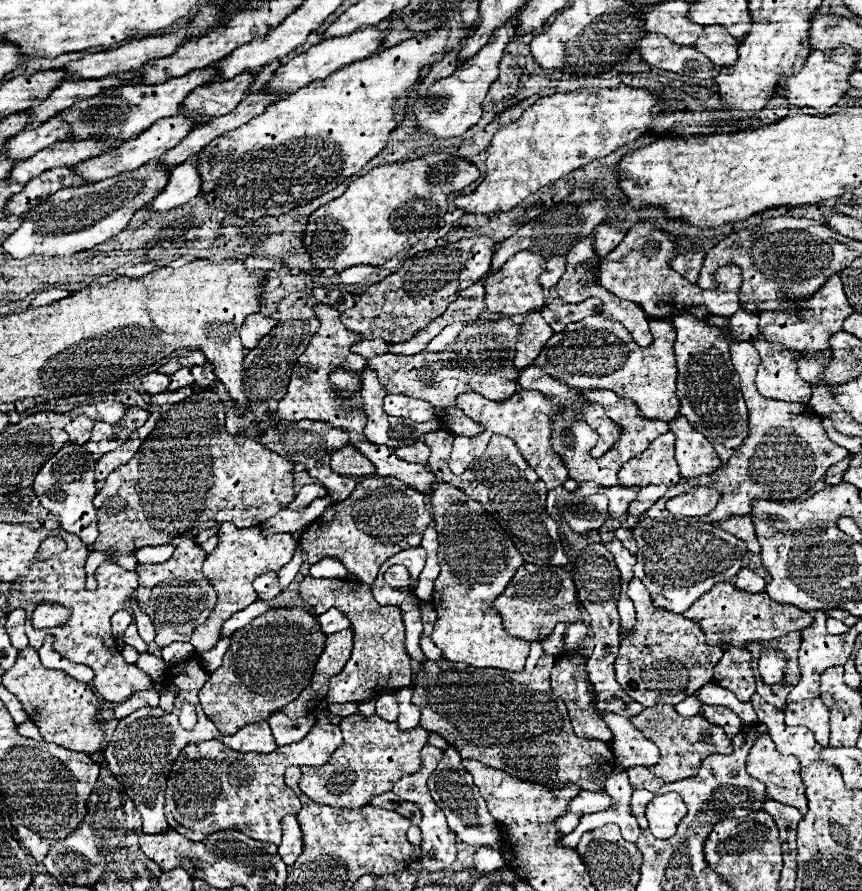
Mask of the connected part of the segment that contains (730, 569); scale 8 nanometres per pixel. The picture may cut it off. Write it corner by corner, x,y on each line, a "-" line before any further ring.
642,519
634,527
634,537
638,541
634,575
652,593
656,605
672,613
684,613
716,583
732,579
748,555
744,541
696,519

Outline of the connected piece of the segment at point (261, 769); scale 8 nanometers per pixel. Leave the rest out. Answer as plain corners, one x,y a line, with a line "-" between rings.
318,717
310,733
292,745
280,747
274,753
238,753
222,741
202,741
184,747
174,761
166,787
166,819
172,829
190,841
202,841
220,829
238,829
252,839
280,843
280,819
300,811
300,799
284,783
284,771
292,765
324,765
342,743
340,727
334,727
326,717

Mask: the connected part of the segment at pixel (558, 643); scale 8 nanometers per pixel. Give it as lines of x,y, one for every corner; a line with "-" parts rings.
558,623
558,625
554,627
552,635
548,635
548,637
542,641
542,647
544,647
546,653
556,655
556,657
562,653
562,647
564,647
564,643
562,643
562,639
564,639
564,631
566,631
564,623
562,623
562,625

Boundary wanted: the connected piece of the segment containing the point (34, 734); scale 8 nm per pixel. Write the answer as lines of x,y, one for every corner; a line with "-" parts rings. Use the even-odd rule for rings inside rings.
30,719
26,723
22,723
22,725
18,725
18,733
24,735
24,737
30,737
30,739
36,739
36,741
42,739
42,735
38,733
38,727

